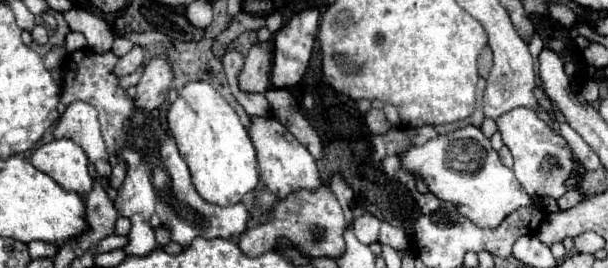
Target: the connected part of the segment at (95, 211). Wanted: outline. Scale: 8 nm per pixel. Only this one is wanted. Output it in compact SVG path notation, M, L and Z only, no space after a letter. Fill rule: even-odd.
M94 181L92 191L86 195L86 211L88 211L86 217L88 217L88 223L92 229L78 237L78 245L82 249L90 249L104 237L112 235L114 223L118 219L118 211L114 207L112 199L108 197L106 189L98 181Z

